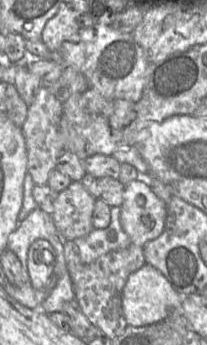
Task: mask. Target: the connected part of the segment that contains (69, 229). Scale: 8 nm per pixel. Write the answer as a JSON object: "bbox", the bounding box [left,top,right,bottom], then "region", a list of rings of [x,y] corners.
{"bbox":[51,181,96,240],"region":[[[72,181],[66,189],[58,192],[51,216],[63,240],[84,237],[94,229],[92,214],[95,202],[96,199],[79,181]]]}

